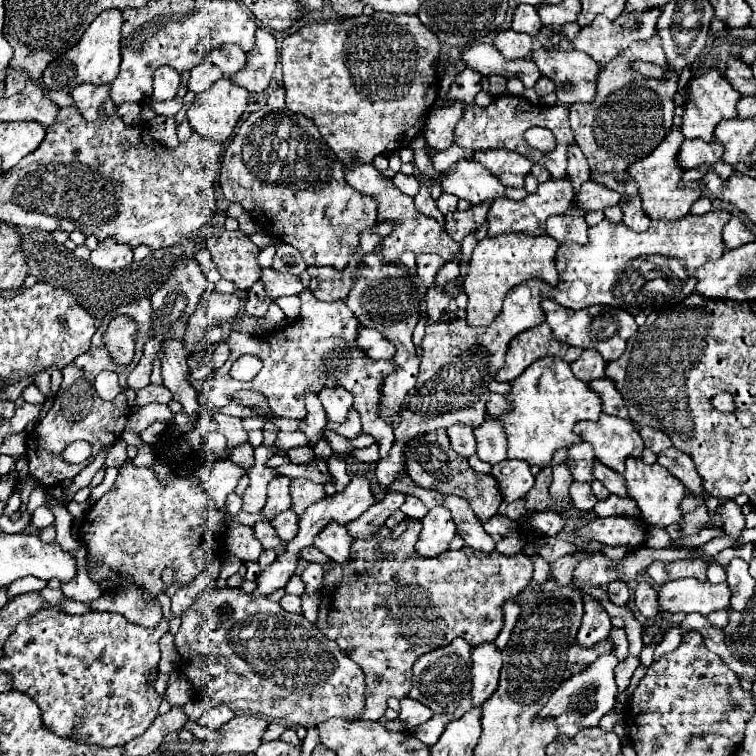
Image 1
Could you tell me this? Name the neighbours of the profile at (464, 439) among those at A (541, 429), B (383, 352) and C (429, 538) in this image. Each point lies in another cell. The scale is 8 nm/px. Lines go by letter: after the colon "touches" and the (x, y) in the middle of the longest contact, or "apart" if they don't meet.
A: apart
B: apart
C: apart

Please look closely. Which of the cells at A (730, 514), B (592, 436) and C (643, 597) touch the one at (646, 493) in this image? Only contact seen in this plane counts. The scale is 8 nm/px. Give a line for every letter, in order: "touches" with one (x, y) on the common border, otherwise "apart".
A: apart
B: touches (627, 458)
C: apart

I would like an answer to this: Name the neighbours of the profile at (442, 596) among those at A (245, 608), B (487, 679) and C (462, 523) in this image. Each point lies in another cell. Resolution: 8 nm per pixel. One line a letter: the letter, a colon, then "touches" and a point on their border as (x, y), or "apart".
A: touches (363, 675)
B: touches (482, 643)
C: touches (478, 549)

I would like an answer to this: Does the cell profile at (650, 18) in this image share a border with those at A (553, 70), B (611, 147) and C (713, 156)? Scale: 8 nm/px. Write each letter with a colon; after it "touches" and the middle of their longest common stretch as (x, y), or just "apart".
A: touches (589, 56)
B: touches (629, 46)
C: apart

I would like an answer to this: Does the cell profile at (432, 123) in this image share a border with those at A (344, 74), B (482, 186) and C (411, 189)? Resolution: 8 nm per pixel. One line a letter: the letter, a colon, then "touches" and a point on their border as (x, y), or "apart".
A: touches (425, 120)
B: touches (425, 138)
C: apart

